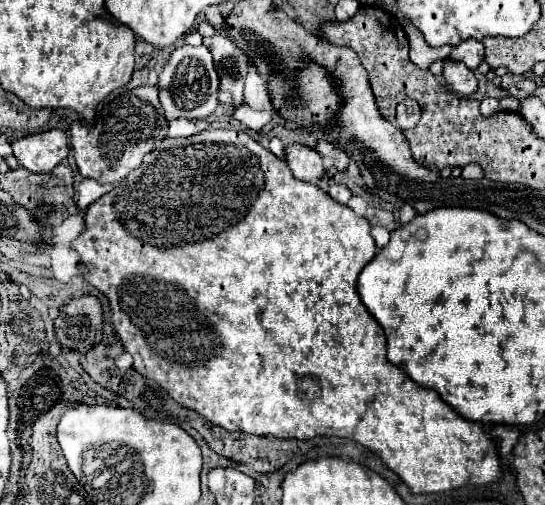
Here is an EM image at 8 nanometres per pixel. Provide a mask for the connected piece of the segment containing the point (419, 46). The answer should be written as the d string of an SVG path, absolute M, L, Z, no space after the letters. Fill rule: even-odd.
M402 21L402 27L404 27L408 41L410 41L410 59L420 69L428 69L430 63L434 63L438 59L446 59L448 53L452 51L452 45L442 45L440 49L432 49L424 41L424 35L418 29L414 29L414 25L406 25L406 21Z

